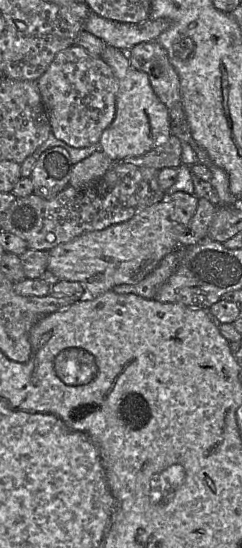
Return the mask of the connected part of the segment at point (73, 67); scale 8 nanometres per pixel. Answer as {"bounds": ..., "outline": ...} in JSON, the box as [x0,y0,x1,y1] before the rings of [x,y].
{"bounds":[37,45,116,148],"outline":[[[78,45],[70,46],[55,56],[48,69],[37,80],[38,90],[48,115],[51,133],[60,141],[74,148],[98,144],[101,134],[116,116],[116,79],[112,69],[101,56],[93,55]]]}

